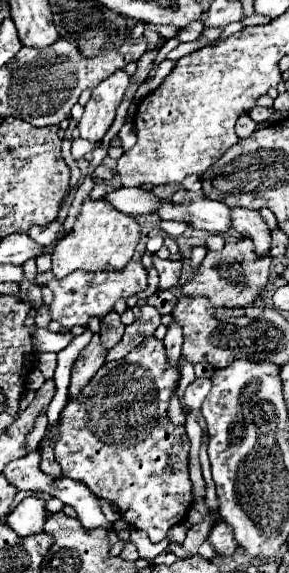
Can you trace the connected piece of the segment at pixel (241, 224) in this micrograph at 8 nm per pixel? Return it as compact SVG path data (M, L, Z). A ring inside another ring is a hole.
M231 207L231 227L249 237L255 243L255 249L259 255L269 253L271 249L271 233L259 211L243 209L243 207Z

